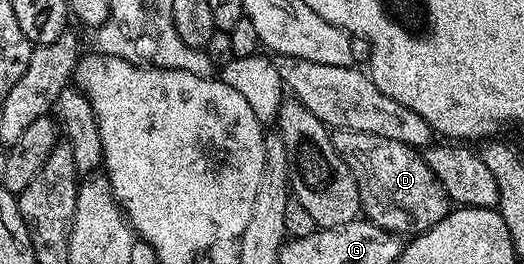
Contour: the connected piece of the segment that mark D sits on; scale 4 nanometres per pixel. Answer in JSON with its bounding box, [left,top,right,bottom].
[331,129,450,235]

